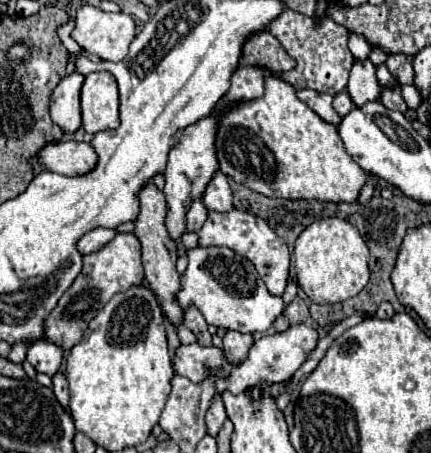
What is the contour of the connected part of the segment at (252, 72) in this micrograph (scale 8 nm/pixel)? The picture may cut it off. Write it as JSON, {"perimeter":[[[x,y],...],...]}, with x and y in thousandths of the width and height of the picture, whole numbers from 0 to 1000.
{"perimeter":[[[552,148],[538,166],[538,192],[506,223],[506,236],[529,223],[566,223],[566,219],[603,214],[613,205],[617,166],[631,166],[631,161],[617,152],[603,152],[603,148]]]}

